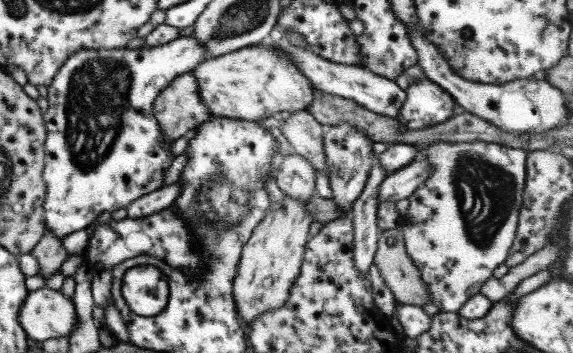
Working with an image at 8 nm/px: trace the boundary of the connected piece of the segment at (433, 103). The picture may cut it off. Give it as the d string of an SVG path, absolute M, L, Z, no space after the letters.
M428 78L413 79L405 90L405 100L395 118L402 128L416 130L434 126L453 116L454 98Z

